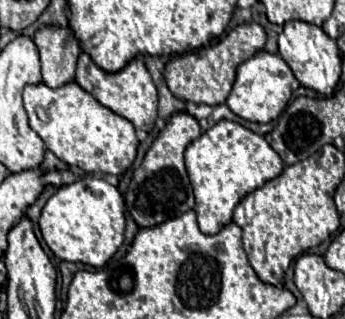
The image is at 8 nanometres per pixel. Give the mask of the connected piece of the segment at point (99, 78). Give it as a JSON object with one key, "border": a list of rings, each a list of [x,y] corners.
{"border":[[[81,52],[77,62],[77,78],[81,88],[85,88],[89,94],[93,94],[103,106],[111,108],[115,114],[127,118],[133,122],[135,128],[141,128],[149,132],[157,118],[157,88],[151,80],[151,74],[147,72],[141,58],[133,58],[123,70],[119,72],[105,72],[101,70],[87,52]]]}

